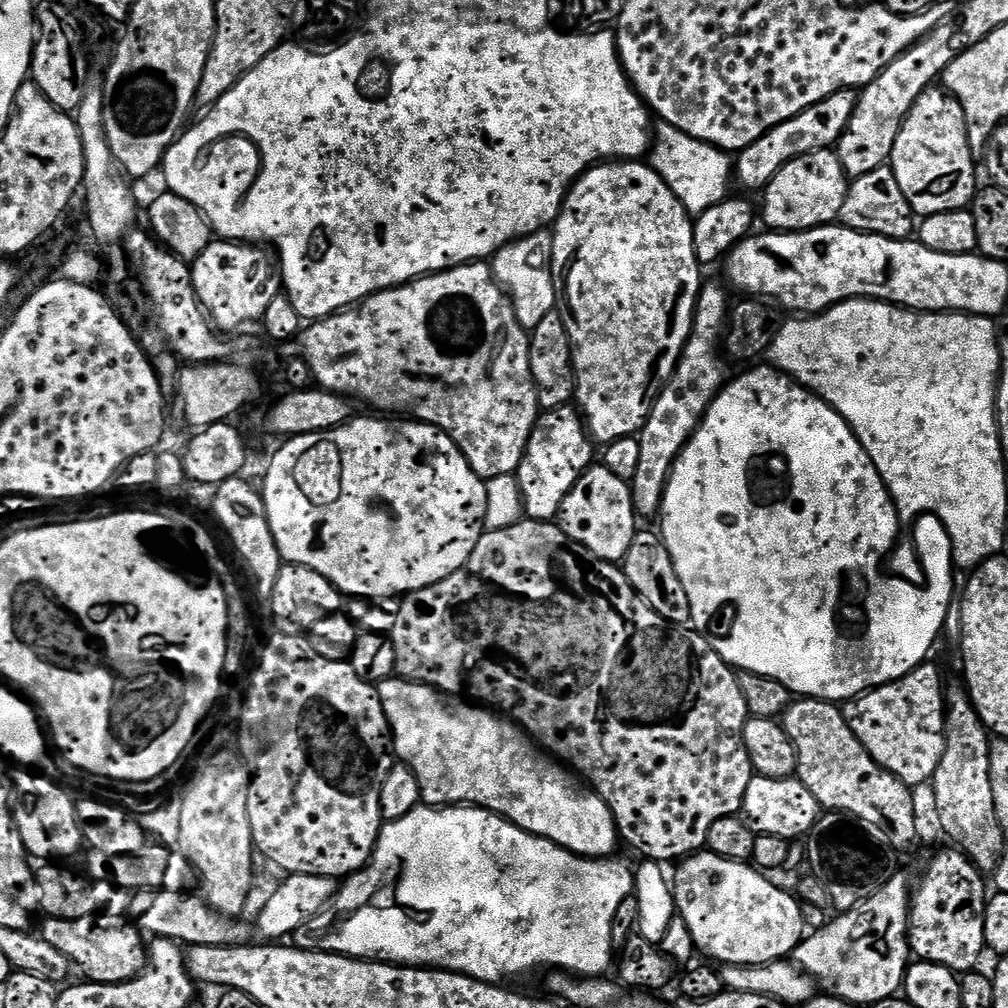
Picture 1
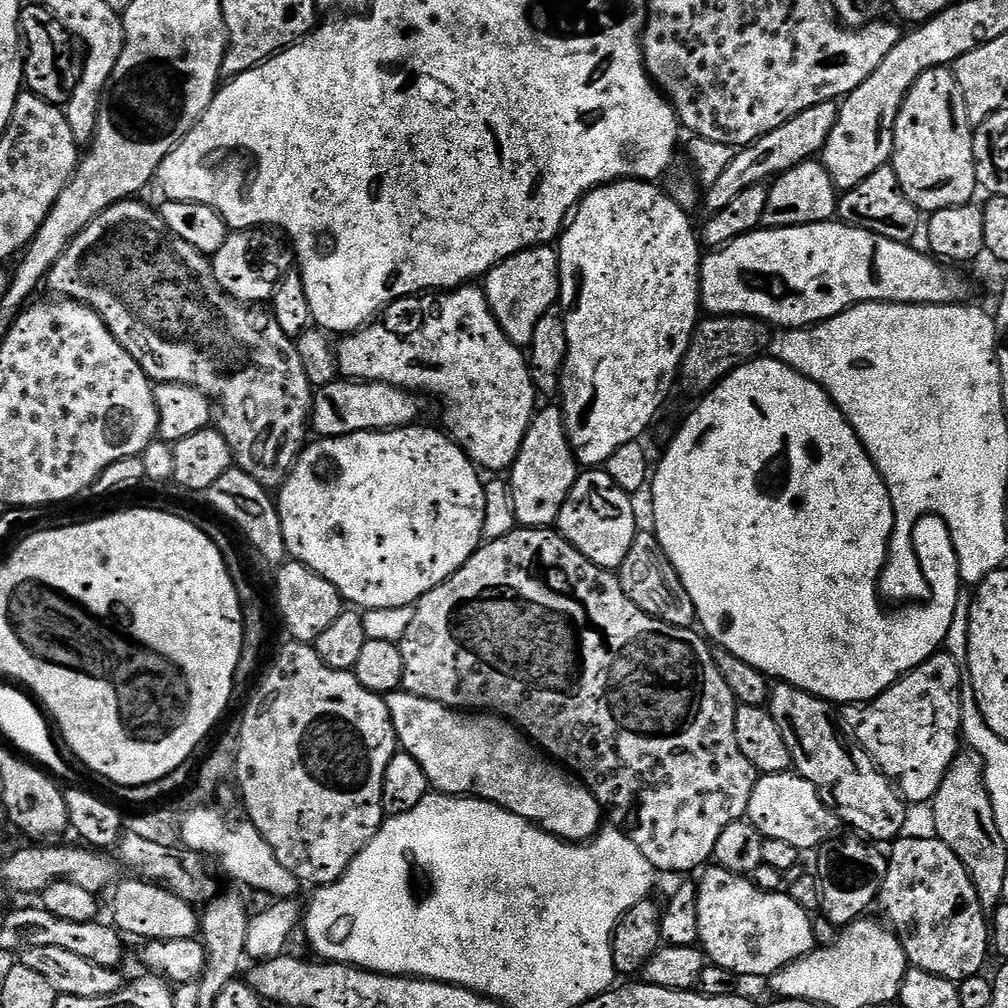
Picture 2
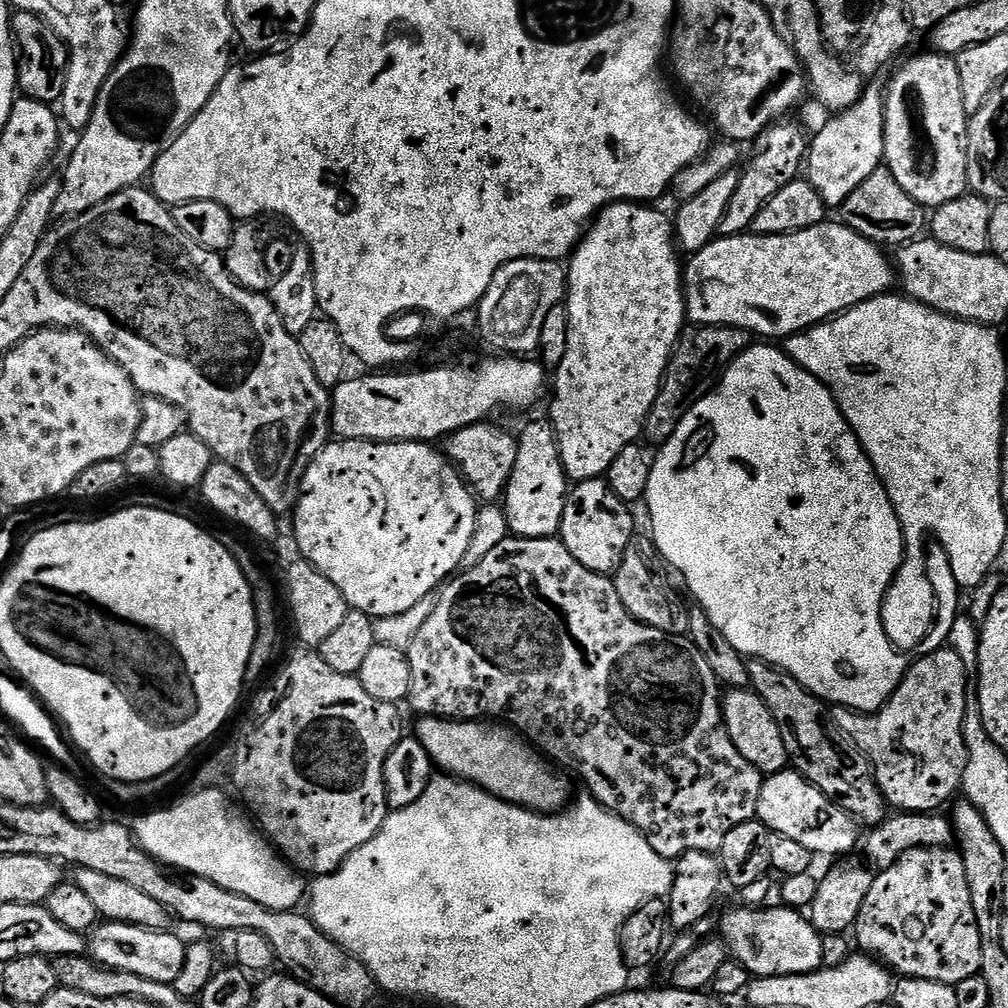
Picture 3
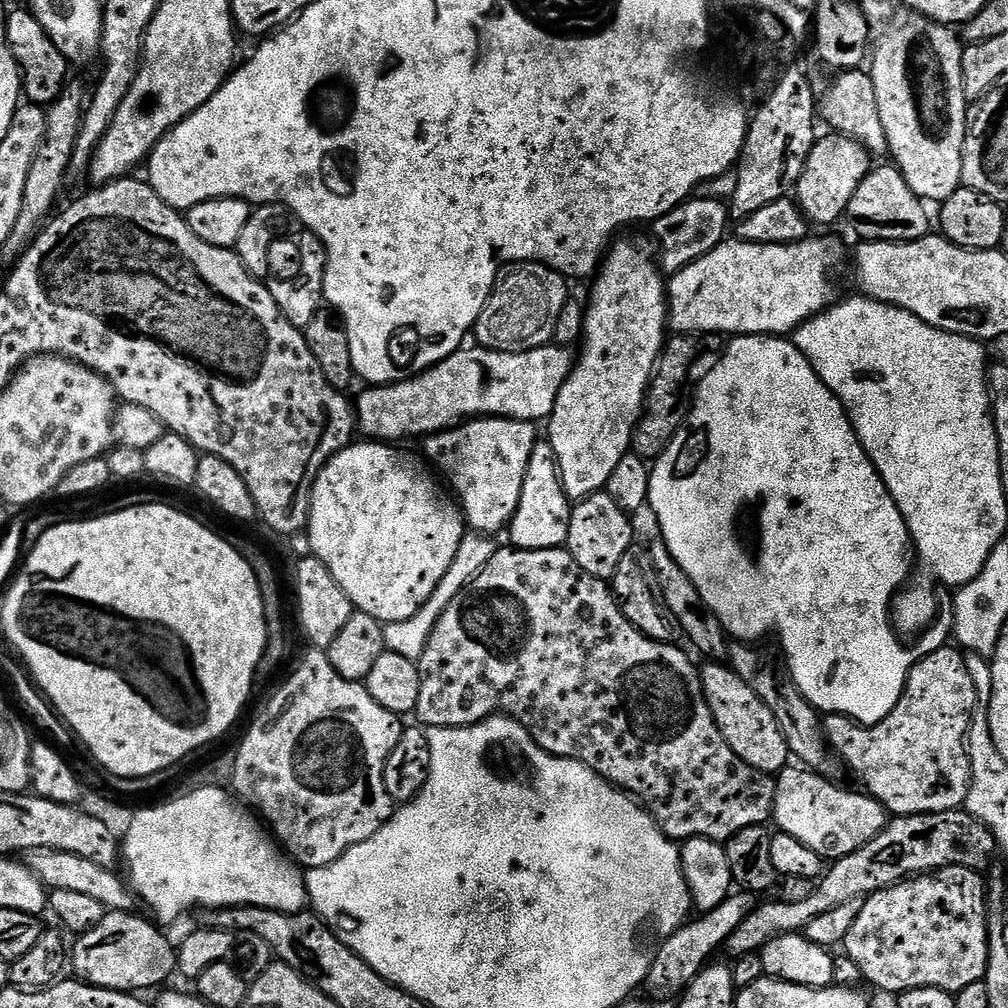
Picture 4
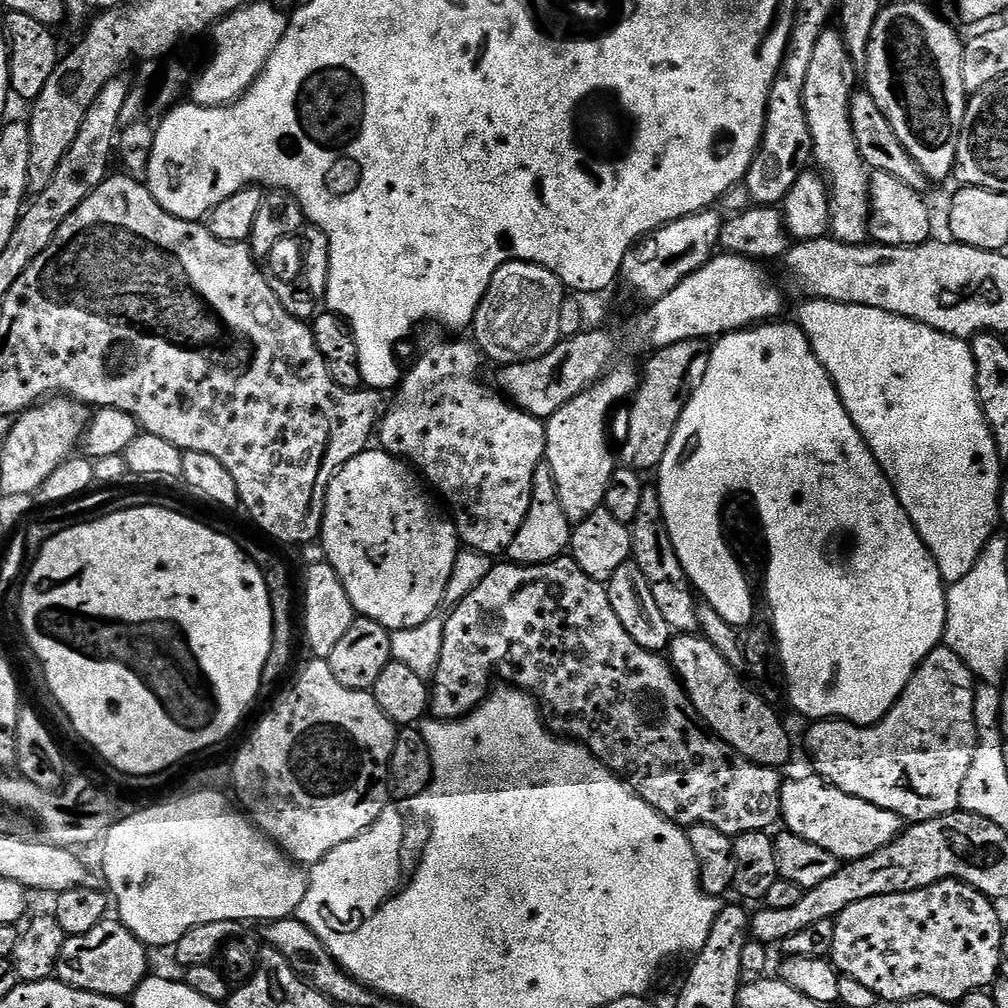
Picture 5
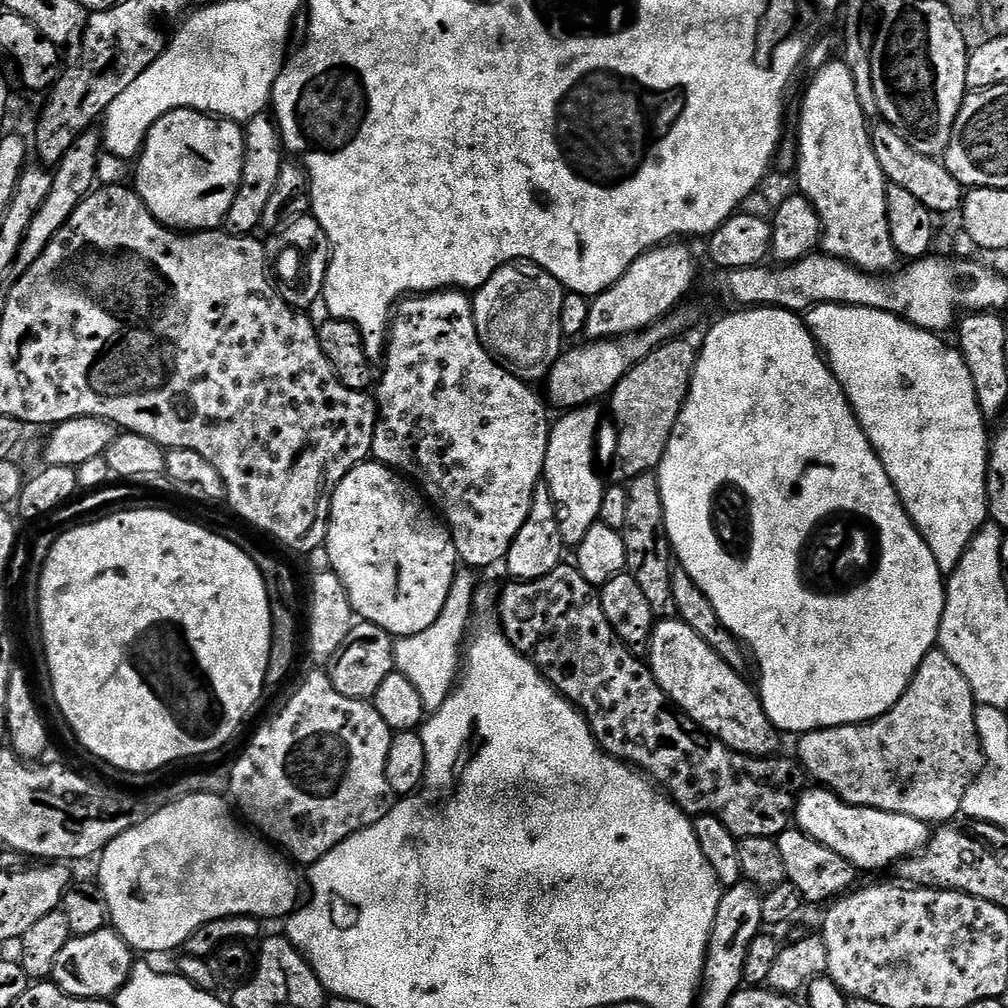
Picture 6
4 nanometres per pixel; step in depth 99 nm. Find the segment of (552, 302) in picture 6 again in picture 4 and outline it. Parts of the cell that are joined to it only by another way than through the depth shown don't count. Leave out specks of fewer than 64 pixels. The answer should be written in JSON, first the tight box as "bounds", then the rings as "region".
{"bounds":[474,264,570,352],"region":[[[506,264],[496,275],[490,298],[474,329],[475,343],[499,352],[525,352],[553,343],[558,314],[570,299],[565,277],[544,264]]]}

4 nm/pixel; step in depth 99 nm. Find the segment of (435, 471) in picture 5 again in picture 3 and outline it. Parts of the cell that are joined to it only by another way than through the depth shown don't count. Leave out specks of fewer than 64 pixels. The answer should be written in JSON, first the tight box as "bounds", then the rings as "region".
{"bounds":[446,422,518,502],"region":[[[492,422],[472,424],[447,437],[446,455],[456,465],[465,484],[472,489],[477,501],[496,502],[503,497],[504,487],[510,482],[514,458],[518,458],[517,437],[504,428],[495,428]]]}

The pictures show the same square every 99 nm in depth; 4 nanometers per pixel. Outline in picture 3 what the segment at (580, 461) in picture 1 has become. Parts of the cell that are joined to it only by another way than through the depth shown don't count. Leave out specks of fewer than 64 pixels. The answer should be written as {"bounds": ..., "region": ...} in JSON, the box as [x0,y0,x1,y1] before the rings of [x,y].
{"bounds":[502,419,570,538],"region":[[[547,419],[536,420],[518,432],[516,449],[518,458],[514,458],[514,470],[510,474],[510,482],[504,487],[502,497],[509,533],[526,538],[555,537],[560,530],[570,491],[570,481],[560,457],[556,431]]]}

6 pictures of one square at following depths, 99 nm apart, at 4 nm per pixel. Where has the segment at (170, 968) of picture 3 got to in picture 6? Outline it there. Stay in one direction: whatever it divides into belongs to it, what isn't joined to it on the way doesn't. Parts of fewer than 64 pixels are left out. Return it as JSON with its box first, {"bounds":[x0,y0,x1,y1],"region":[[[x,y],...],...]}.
{"bounds":[50,926,134,1000],"region":[[[105,926],[94,934],[73,936],[62,946],[58,958],[54,958],[54,970],[50,977],[67,996],[87,1000],[108,1000],[115,997],[120,987],[128,981],[134,967],[133,949],[120,937],[119,932]]]}

